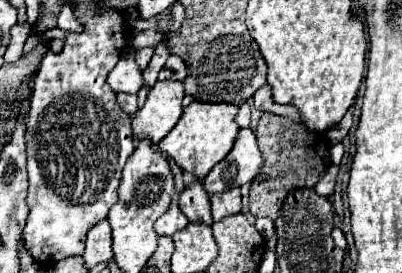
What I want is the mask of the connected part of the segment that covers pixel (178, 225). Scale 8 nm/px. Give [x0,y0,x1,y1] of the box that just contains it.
[155,202,189,236]

